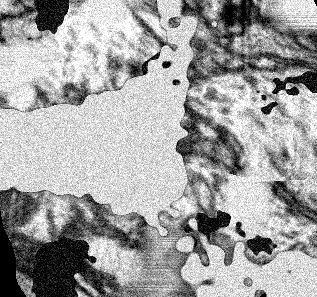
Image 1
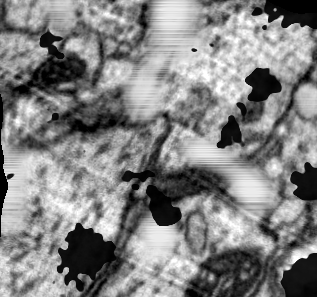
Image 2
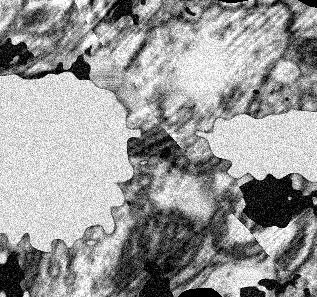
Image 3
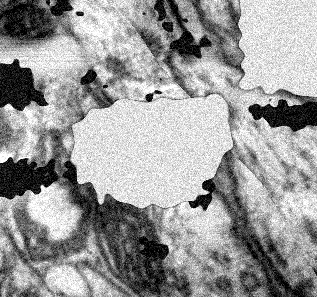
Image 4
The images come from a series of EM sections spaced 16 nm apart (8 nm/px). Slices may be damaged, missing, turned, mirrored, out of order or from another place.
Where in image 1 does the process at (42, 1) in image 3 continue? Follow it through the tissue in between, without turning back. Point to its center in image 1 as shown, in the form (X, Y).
(227, 14)

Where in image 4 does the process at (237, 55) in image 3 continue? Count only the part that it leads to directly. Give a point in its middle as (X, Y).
(129, 40)

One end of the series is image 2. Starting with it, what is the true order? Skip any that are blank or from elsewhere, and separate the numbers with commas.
2, 4, 1, 3

